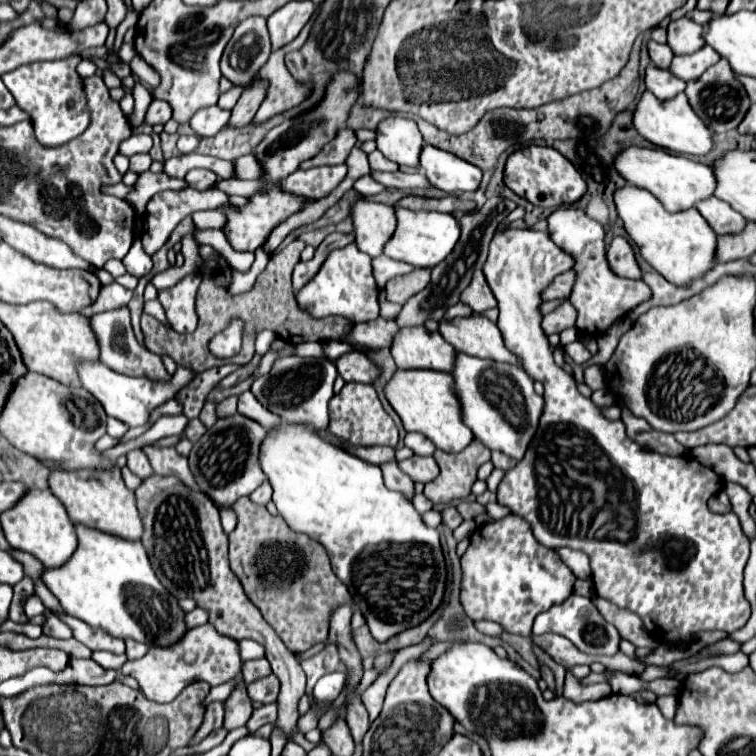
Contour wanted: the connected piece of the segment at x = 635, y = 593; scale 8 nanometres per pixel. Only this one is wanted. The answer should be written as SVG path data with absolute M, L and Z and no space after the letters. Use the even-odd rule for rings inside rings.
M505 228L505 230L497 230L491 244L489 244L489 256L485 260L485 266L483 266L483 274L485 274L485 280L495 296L495 300L499 302L499 330L503 334L503 342L507 346L507 350L517 356L517 360L521 362L521 368L533 378L533 380L539 380L543 382L545 386L545 406L543 406L543 414L539 418L539 426L537 426L537 434L533 436L525 456L511 468L505 472L499 488L497 488L497 502L501 506L507 506L513 514L525 518L537 540L541 544L545 544L547 548L561 548L561 546L567 546L567 548L575 548L575 550L583 550L589 560L591 560L591 570L593 570L593 586L595 586L595 594L613 602L615 606L619 608L627 608L631 612L635 612L643 624L645 624L645 630L657 640L657 642L667 642L667 644L683 644L683 642L689 642L697 632L701 630L725 630L725 632L735 632L739 628L743 628L751 616L751 606L743 594L743 568L747 564L747 558L749 558L749 540L747 536L743 534L741 530L741 524L739 524L739 518L735 514L715 514L707 508L707 500L719 492L723 488L723 480L709 468L705 468L703 464L697 464L697 460L689 458L689 456L661 456L661 454L653 454L653 452L647 452L645 448L641 448L639 444L635 444L633 440L627 438L625 434L625 424L621 420L613 422L613 420L607 420L603 418L603 414L599 412L599 408L591 402L591 398L585 398L577 392L577 384L573 380L571 374L567 374L563 368L559 368L555 362L553 362L553 352L551 352L551 346L547 342L547 336L543 334L543 328L541 328L541 312L539 312L539 306L543 302L541 294L543 290L549 286L549 282L553 282L555 276L559 276L561 272L567 272L571 270L575 264L575 258L567 252L563 252L547 234L543 232L537 232L537 230L521 230L521 228Z

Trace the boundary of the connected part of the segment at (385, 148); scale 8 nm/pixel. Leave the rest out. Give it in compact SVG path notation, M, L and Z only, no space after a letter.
M389 116L381 120L375 128L375 142L377 150L383 152L385 158L397 164L417 166L423 138L417 124L411 118Z

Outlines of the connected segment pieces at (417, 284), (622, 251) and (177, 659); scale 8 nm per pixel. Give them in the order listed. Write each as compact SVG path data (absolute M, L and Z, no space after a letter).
M413 268L413 272L403 274L403 276L395 276L387 282L387 286L385 286L387 300L397 302L397 304L405 304L405 300L409 300L419 290L423 290L427 284L429 284L429 270L427 268Z
M621 236L613 238L613 242L607 250L607 262L609 262L609 268L621 278L633 278L633 280L641 278L641 270L637 266L633 248Z
M205 624L189 630L179 642L175 642L169 648L151 646L143 658L127 660L119 668L119 672L133 676L139 682L141 692L149 700L173 702L181 694L181 688L185 688L191 682L203 680L211 686L219 686L229 680L235 680L241 672L241 658L237 656L235 640L229 640L227 636L219 636L211 624Z

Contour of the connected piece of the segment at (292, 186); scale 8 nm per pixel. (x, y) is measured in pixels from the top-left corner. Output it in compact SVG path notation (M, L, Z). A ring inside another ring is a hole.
M345 164L339 166L317 166L309 170L295 170L289 178L283 180L283 188L293 194L303 194L311 200L327 196L347 174Z

